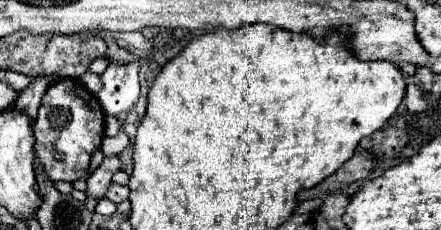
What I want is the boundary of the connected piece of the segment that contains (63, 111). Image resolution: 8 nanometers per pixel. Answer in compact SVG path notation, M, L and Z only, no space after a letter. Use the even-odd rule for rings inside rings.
M58 80L46 90L36 118L36 150L46 174L54 182L76 182L88 178L90 160L100 146L102 136L104 112L94 94L88 94L88 90L78 86L74 80ZM54 152L62 152L64 160L56 160Z

